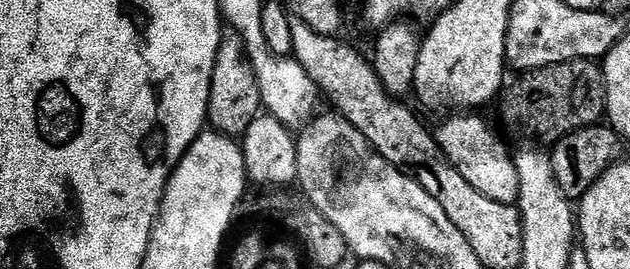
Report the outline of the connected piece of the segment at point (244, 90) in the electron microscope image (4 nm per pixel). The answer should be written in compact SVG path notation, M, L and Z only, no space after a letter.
M227 33L218 45L216 64L210 81L209 125L219 133L242 136L262 109L262 97L254 75L254 65L246 57L246 43L237 34Z

